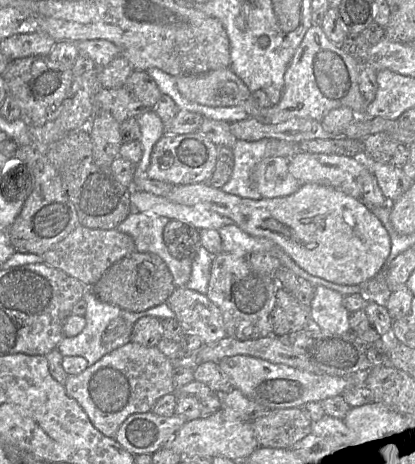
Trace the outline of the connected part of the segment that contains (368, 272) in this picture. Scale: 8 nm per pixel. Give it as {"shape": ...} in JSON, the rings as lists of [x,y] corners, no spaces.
{"shape":[[[195,183],[174,185],[167,198],[177,204],[210,209],[231,219],[244,232],[272,240],[308,274],[338,285],[362,287],[383,269],[390,254],[390,236],[368,206],[361,199],[329,186],[308,183],[288,196],[253,200],[228,194],[209,183]]]}

